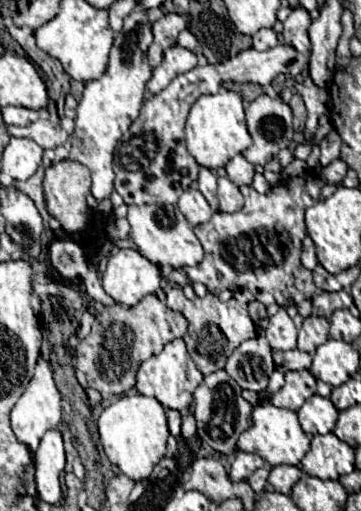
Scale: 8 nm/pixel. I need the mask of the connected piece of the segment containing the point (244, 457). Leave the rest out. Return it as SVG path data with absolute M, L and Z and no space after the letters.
M239 451L237 457L235 457L235 461L231 463L229 477L233 479L233 481L247 480L251 477L251 473L253 473L255 469L259 469L259 467L263 467L263 465L265 465L265 461L263 461L259 455Z

